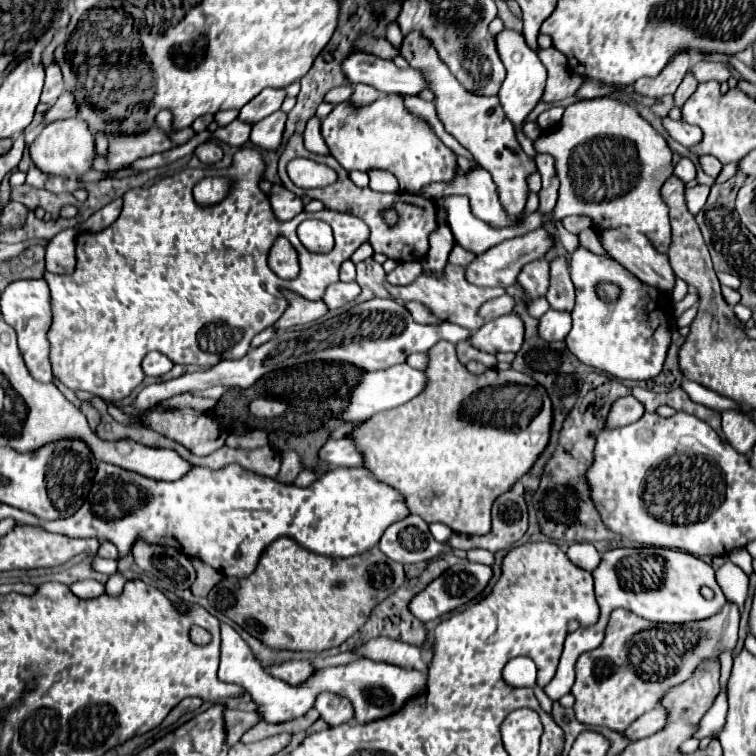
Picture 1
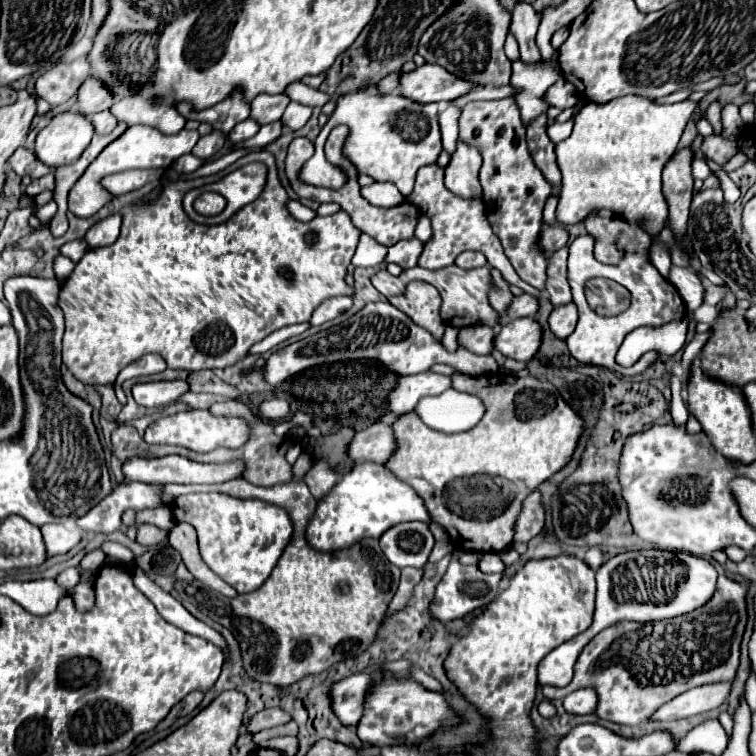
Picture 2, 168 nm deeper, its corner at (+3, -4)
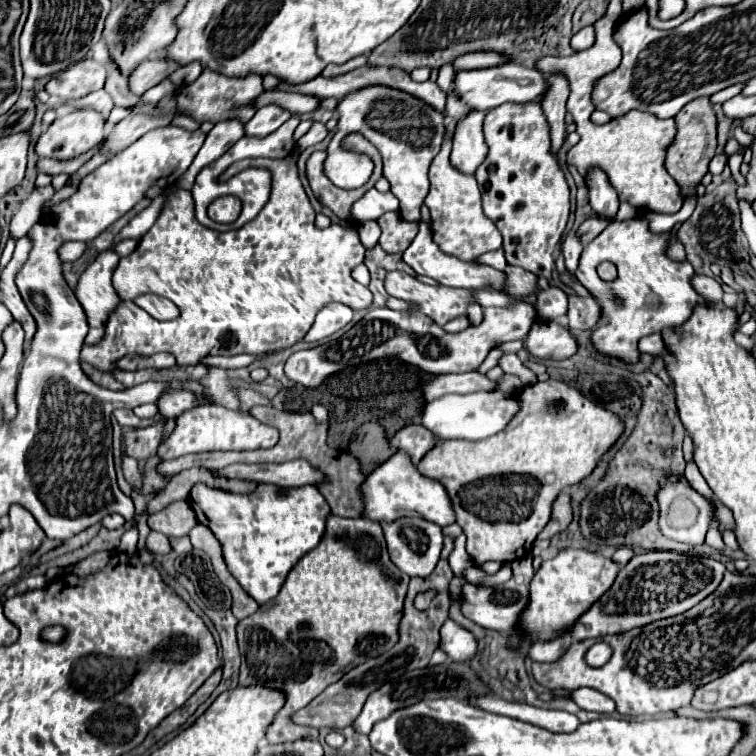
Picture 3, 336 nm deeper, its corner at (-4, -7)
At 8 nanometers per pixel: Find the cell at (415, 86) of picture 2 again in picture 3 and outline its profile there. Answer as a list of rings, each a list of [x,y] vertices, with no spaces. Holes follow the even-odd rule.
[[[508,61],[498,67],[490,69],[478,69],[478,71],[456,71],[454,75],[454,93],[472,109],[488,111],[494,109],[502,103],[526,103],[532,99],[540,99],[546,91],[546,81],[544,75],[538,73],[534,67],[524,67],[520,63]]]

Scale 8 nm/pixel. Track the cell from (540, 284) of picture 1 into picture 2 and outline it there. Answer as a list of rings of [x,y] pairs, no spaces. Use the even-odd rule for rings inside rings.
[[[515,98],[469,102],[459,120],[459,138],[465,138],[465,142],[473,146],[481,146],[483,166],[479,170],[479,182],[483,188],[483,202],[491,228],[505,248],[505,256],[521,280],[537,290],[545,290],[547,256],[539,250],[537,242],[543,226],[543,208],[553,186],[545,180],[527,150],[525,124]]]

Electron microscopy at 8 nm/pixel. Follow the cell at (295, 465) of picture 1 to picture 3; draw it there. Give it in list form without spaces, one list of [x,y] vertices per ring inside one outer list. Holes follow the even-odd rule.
[[[336,515],[326,517],[324,537],[320,545],[308,551],[288,573],[280,593],[262,605],[254,615],[238,621],[236,635],[242,653],[240,685],[260,685],[268,689],[278,689],[286,695],[286,703],[276,715],[274,723],[268,727],[268,743],[284,743],[296,739],[316,739],[318,729],[294,725],[290,715],[308,705],[318,697],[338,673],[346,673],[366,659],[376,657],[392,649],[398,641],[398,621],[402,617],[402,605],[406,597],[410,577],[396,569],[388,557],[382,527],[370,519],[344,519]]]

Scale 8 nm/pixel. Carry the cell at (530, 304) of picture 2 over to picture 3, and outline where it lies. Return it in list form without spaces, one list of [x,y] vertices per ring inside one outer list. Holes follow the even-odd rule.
[[[548,287],[546,291],[540,291],[536,295],[536,313],[538,313],[538,319],[556,319],[560,315],[566,315],[566,293],[558,287]]]

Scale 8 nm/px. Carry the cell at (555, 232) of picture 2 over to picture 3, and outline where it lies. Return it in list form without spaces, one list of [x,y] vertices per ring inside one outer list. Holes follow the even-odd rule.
[[[590,217],[590,219],[586,219],[574,233],[576,233],[576,237],[580,239],[582,245],[588,245],[608,223],[610,223],[610,221],[604,219],[604,217]]]

